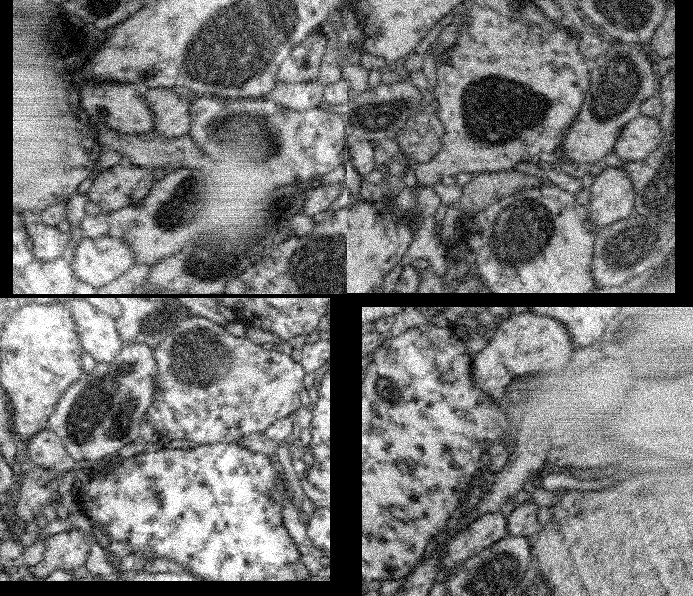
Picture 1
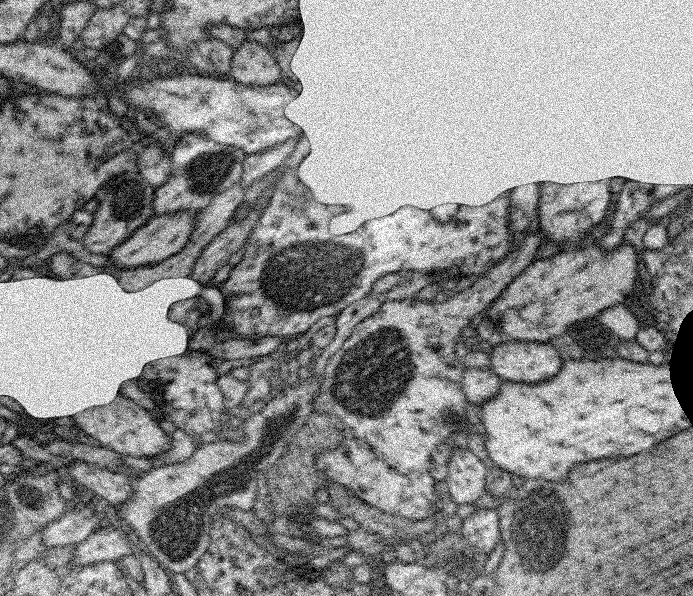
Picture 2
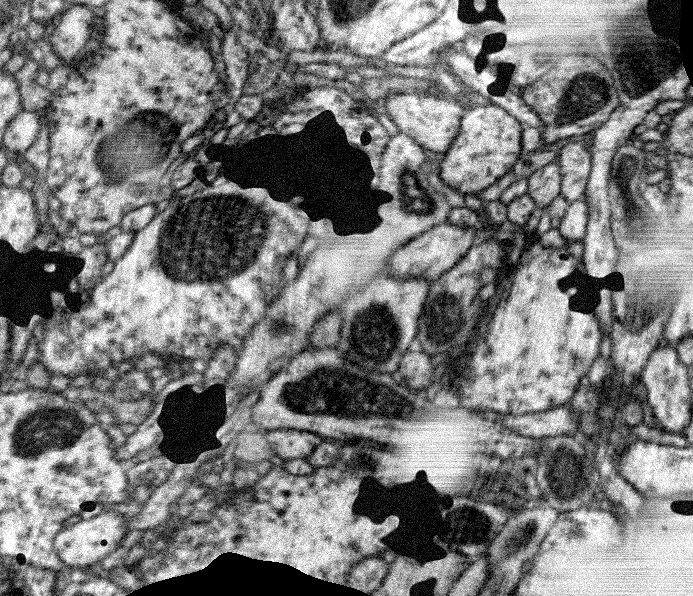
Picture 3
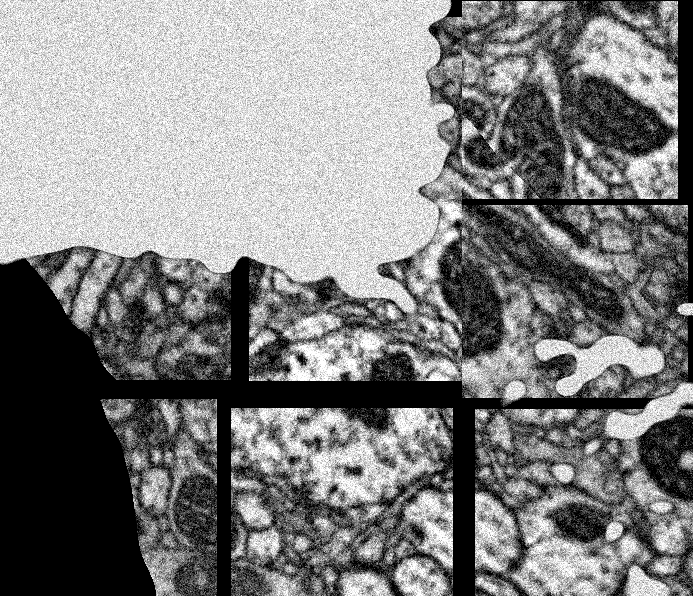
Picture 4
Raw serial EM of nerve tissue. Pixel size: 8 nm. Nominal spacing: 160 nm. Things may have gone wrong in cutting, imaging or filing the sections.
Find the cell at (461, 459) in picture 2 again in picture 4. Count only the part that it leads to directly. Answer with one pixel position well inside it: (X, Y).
(257, 514)

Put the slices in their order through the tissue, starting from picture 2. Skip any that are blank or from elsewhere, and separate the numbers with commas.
2, 3, 4, 1

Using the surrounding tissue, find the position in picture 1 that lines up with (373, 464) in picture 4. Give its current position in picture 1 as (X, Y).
(457, 402)

